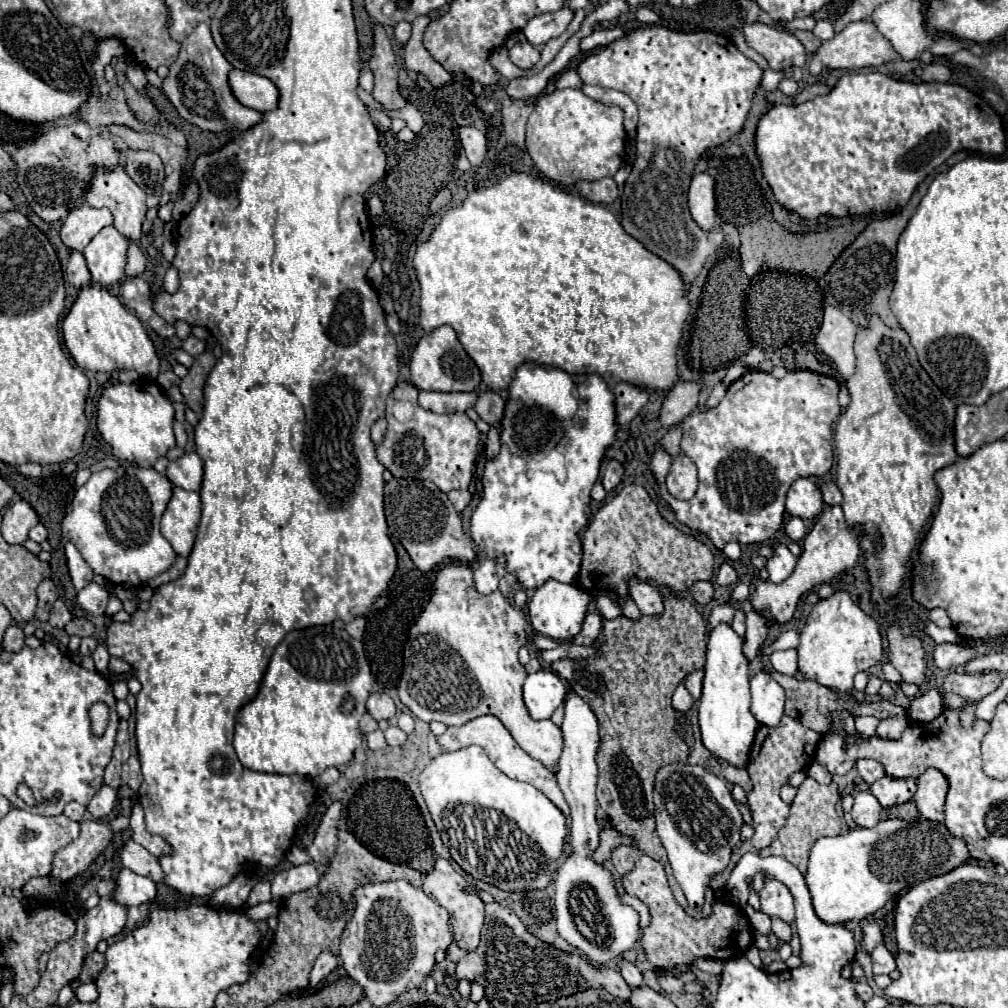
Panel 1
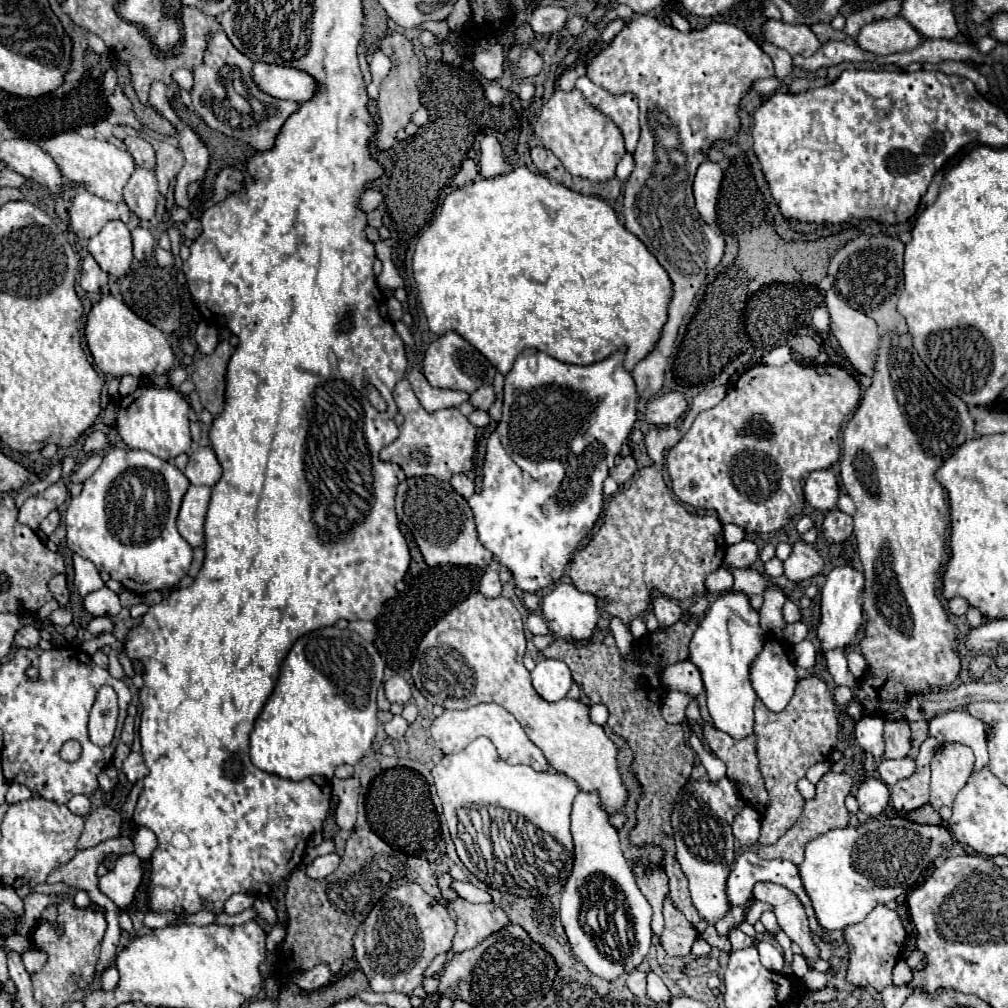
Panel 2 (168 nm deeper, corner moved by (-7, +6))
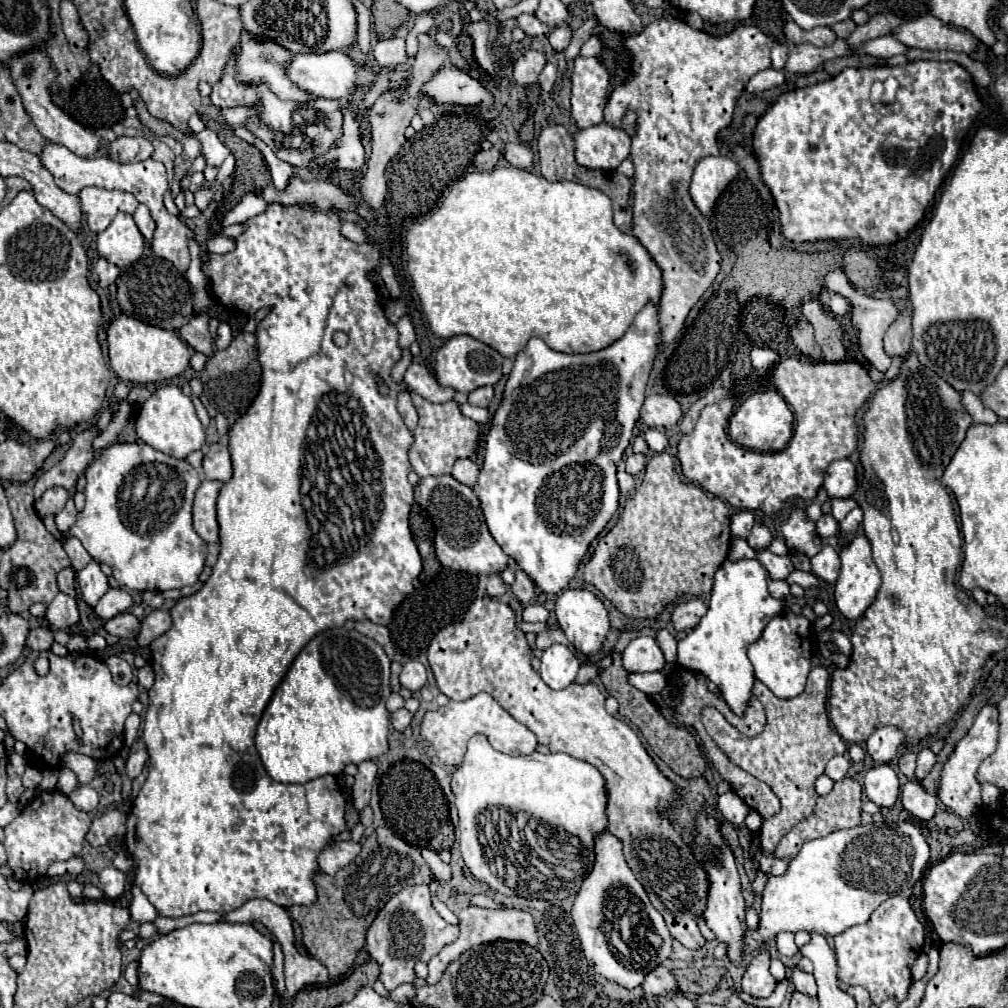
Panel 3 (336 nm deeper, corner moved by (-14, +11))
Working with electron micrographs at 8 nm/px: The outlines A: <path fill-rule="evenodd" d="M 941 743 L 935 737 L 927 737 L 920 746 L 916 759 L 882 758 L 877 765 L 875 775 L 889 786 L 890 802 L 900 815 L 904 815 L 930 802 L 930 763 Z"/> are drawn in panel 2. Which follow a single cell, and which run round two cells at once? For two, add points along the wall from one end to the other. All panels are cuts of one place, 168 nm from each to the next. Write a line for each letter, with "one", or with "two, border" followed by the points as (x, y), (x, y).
A: two, border (914, 759), (914, 771), (908, 776), (897, 780), (889, 787)

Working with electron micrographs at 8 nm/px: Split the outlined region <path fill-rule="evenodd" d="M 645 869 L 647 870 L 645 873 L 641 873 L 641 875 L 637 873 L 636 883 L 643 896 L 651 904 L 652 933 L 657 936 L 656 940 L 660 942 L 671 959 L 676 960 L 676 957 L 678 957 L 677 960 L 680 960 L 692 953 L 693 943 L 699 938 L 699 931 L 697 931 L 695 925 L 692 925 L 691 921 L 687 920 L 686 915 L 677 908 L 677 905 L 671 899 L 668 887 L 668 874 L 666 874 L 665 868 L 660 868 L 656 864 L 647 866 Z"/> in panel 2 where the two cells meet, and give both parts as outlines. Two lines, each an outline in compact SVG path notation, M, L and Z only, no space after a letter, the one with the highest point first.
M658 865L645 867L645 873L637 873L636 883L643 896L649 901L652 908L652 933L659 938L664 928L664 917L662 909L664 900L669 894L668 874L665 868L660 868Z
M668 894L662 909L664 928L657 938L671 959L680 960L692 953L693 943L699 938L699 931L691 921L687 920L671 896Z

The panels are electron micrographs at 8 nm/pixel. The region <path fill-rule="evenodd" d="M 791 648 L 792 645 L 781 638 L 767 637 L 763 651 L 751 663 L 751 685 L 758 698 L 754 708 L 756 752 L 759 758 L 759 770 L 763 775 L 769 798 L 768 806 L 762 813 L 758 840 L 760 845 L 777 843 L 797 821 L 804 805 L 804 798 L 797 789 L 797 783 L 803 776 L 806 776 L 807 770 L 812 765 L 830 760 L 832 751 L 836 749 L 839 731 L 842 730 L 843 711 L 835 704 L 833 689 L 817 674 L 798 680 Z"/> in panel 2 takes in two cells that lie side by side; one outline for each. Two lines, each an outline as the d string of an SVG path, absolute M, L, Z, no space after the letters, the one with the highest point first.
M767 637L763 651L751 663L751 685L757 698L775 713L787 708L798 682L791 648L781 638Z
M817 674L798 680L793 698L784 711L772 712L765 707L761 700L755 703L754 734L756 735L756 752L757 758L759 758L759 770L763 775L766 793L769 798L768 806L762 813L758 840L760 845L777 843L801 815L804 798L797 789L797 783L803 776L806 776L807 770L812 765L830 760L832 751L836 749L839 731L842 730L842 714L843 711L835 704L833 689L828 686L827 681L819 678Z

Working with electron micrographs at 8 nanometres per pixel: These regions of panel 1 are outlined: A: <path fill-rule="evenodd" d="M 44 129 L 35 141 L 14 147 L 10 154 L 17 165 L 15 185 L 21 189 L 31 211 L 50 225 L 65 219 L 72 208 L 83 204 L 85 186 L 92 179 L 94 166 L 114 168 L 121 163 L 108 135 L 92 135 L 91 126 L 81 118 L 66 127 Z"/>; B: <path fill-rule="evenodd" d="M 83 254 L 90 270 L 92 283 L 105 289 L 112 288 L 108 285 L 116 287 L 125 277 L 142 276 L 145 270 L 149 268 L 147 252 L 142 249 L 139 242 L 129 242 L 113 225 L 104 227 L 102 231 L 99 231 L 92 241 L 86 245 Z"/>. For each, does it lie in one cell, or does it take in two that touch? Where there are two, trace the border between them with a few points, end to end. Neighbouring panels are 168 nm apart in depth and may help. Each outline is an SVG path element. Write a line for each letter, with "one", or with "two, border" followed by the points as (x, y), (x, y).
A: one
B: two, border (129, 242), (124, 266), (124, 274), (126, 276)

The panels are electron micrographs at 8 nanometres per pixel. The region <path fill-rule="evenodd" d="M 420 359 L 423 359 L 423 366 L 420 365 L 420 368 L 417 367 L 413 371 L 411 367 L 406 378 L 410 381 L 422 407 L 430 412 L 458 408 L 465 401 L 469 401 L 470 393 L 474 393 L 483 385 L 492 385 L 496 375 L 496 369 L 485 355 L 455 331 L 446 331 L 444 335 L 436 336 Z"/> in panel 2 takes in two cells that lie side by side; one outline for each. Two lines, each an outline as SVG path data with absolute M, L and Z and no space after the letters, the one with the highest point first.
M446 331L444 335L436 336L420 359L423 359L423 366L420 365L420 369L425 379L432 387L439 389L453 389L470 394L483 385L492 385L496 375L496 369L485 355L455 331Z
M412 367L407 371L406 378L410 381L417 399L425 410L432 412L438 409L458 408L465 401L469 401L470 394L432 387L419 367L411 370Z

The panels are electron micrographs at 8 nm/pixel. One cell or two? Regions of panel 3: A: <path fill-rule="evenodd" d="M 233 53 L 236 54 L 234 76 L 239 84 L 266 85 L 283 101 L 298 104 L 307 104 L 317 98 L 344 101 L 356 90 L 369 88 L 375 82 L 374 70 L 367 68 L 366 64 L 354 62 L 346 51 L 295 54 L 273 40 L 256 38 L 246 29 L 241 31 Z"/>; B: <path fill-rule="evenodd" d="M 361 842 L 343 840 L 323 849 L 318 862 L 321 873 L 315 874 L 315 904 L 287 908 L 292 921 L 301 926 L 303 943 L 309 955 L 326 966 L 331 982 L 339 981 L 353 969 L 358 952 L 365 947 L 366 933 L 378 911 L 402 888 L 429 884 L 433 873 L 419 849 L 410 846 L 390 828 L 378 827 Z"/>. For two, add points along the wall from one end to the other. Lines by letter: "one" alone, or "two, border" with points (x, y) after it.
A: two, border (296, 54), (285, 65), (285, 74), (299, 87), (309, 91), (316, 98)
B: two, border (360, 842), (360, 850), (344, 867), (333, 875), (321, 873)

